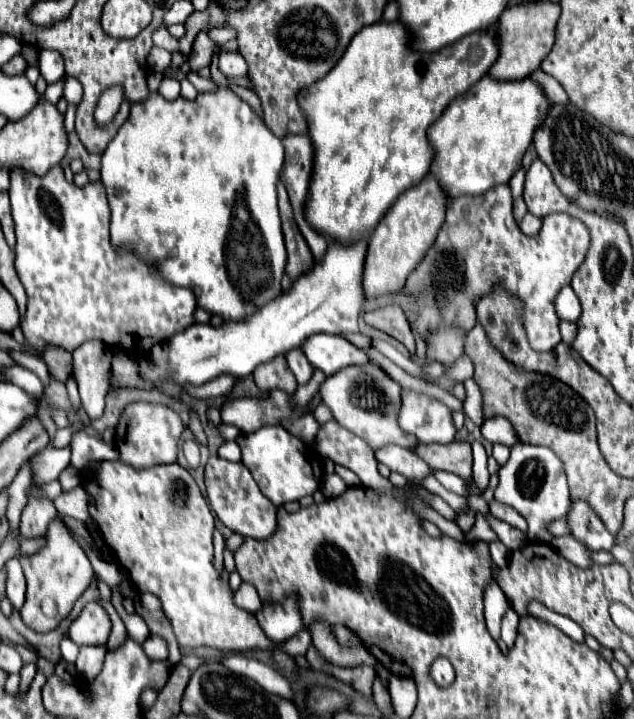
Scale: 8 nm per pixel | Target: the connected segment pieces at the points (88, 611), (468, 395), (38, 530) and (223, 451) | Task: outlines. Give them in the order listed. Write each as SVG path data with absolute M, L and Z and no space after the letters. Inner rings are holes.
M89 602L69 628L69 638L77 646L105 644L111 632L111 620L99 602Z
M473 378L465 380L463 386L465 386L463 410L465 410L465 414L467 414L477 426L481 426L481 424L483 424L483 410L481 410L481 392L479 392L479 386L475 384Z
M29 498L21 516L21 538L41 538L47 532L49 522L57 516L55 506L47 498Z
M225 442L225 444L221 444L219 446L219 456L221 458L225 458L225 460L233 460L233 462L239 462L239 458L241 458L241 454L239 454L241 450L237 448L237 444L235 442Z

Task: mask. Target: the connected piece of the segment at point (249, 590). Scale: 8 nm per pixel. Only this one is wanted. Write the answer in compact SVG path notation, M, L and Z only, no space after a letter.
M243 582L239 586L239 590L235 594L235 604L249 610L249 612L257 612L263 606L263 602L261 602L261 598L257 594L257 588L253 584L249 584L249 582Z

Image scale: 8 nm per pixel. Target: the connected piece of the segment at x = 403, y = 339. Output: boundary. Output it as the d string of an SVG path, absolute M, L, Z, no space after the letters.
M389 304L389 306L383 306L383 308L379 308L379 310L367 312L367 314L363 316L363 320L365 320L369 326L373 326L373 328L377 328L377 330L393 336L395 340L399 340L411 354L415 352L413 332L411 332L411 328L409 328L409 324L407 324L405 312L403 312L397 304Z

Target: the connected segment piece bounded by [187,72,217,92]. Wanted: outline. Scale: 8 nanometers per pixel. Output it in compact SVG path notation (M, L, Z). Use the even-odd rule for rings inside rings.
M189 72L189 74L187 74L187 78L189 78L189 80L195 84L195 88L197 88L199 92L213 92L213 90L217 90L215 82L201 78L197 72Z

